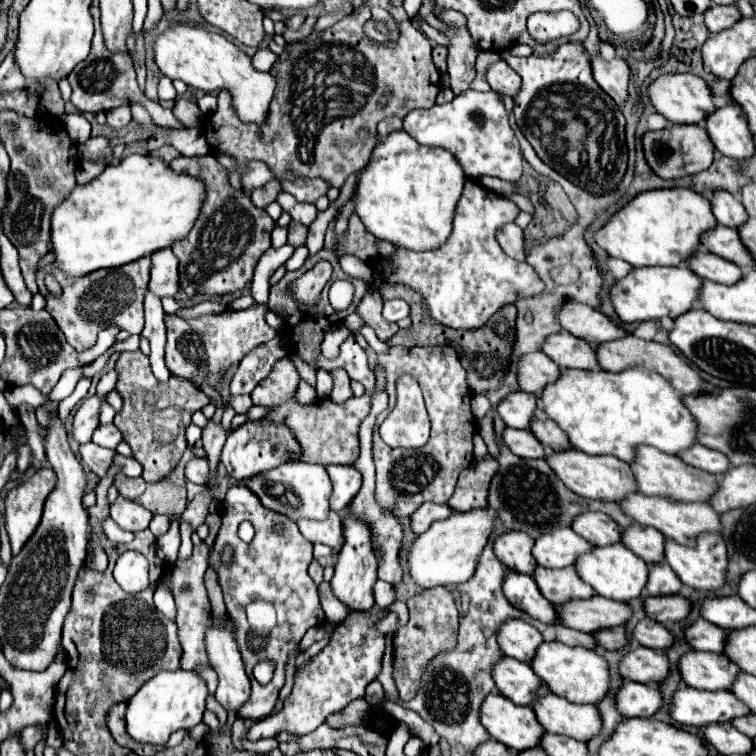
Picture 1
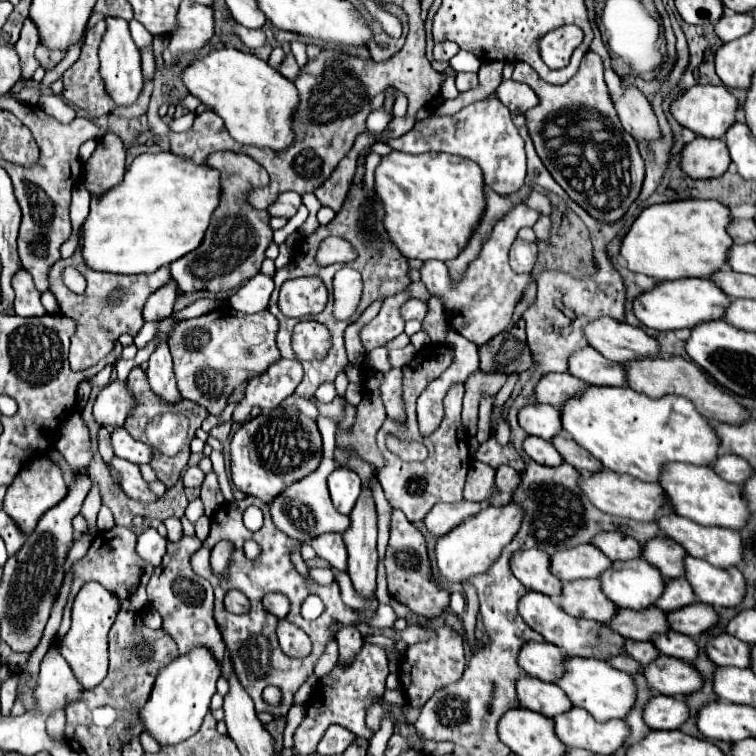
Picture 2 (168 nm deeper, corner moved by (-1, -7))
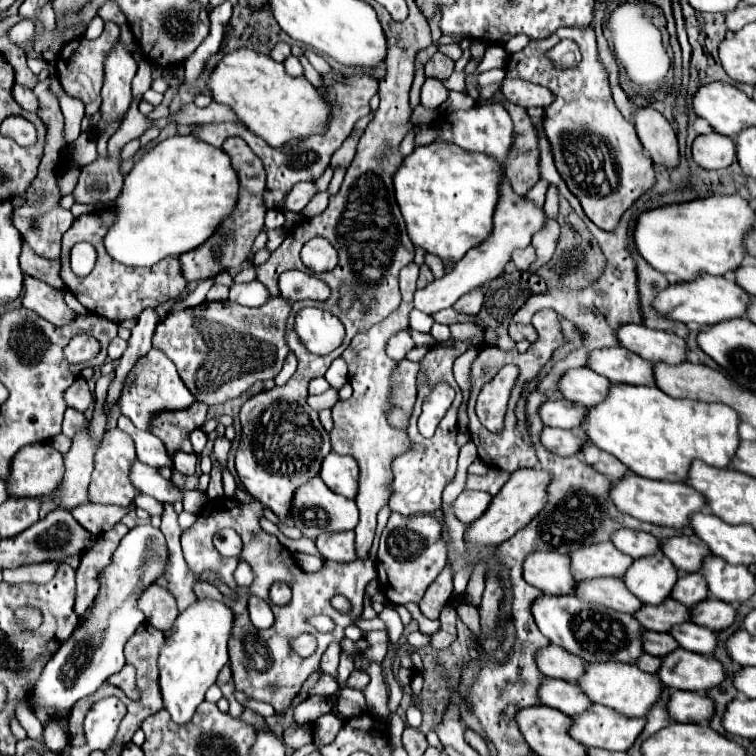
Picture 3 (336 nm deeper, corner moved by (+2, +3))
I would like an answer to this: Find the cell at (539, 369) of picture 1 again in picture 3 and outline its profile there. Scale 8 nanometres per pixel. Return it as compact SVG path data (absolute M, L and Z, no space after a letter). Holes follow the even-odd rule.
M571 369L561 377L561 393L565 399L581 403L585 407L593 407L607 397L611 381L593 369Z

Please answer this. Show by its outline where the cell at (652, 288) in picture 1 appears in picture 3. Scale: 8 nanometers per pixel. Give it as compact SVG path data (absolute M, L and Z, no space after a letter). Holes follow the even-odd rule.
M701 275L699 279L689 283L669 285L665 291L661 291L655 297L655 309L661 315L681 323L697 323L701 327L711 327L727 319L743 317L749 303L751 303L751 295L747 295L747 291L743 291L737 283L725 277L713 277L713 275Z

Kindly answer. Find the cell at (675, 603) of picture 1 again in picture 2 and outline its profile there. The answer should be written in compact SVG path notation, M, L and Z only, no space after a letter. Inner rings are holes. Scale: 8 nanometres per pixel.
M704 603L686 605L678 611L666 613L666 617L668 617L668 627L672 631L682 633L682 635L690 635L690 637L700 635L702 631L710 629L718 621L716 611L710 605L704 605Z

